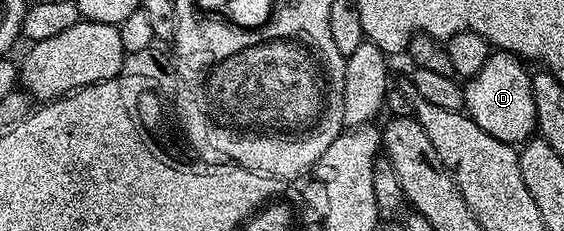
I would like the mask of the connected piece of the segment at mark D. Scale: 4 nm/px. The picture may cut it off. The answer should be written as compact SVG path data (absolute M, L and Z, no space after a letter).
M492 52L485 67L481 67L477 75L466 78L463 85L463 109L473 119L473 123L481 127L481 131L489 131L489 135L501 139L507 145L519 147L523 142L530 141L537 129L537 107L533 103L528 66L514 53Z

